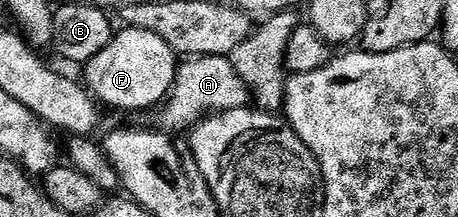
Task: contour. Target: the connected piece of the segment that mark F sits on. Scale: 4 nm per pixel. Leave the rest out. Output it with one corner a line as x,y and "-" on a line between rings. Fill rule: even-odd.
125,26
123,30
117,30
110,45
106,45
106,49
102,49
102,53
95,55
83,68
84,75
88,78
86,86
105,108
117,107
120,111
148,111
151,107
159,108
172,91
178,56
155,33
146,33
146,29
129,26

